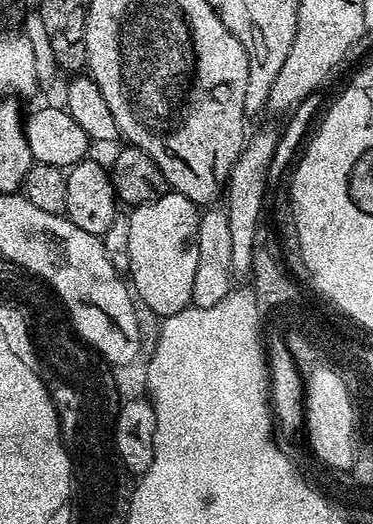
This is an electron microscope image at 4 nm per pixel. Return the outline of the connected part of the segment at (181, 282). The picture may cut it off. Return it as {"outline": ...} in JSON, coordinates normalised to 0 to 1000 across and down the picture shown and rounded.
{"outline":[[[472,366],[354,395],[343,410],[349,511],[340,523],[375,582],[421,599],[424,609],[469,603],[469,595],[491,595],[515,578],[534,483],[525,464],[531,414],[528,387]]]}

